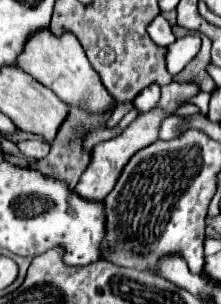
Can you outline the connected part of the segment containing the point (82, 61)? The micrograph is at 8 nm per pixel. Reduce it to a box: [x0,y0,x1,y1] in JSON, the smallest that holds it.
[16,28,114,112]

